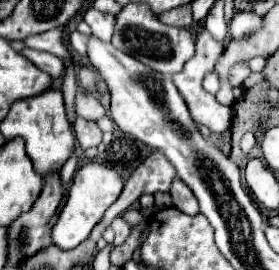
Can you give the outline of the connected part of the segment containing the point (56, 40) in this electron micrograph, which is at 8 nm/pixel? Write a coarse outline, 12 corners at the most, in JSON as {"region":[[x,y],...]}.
{"region":[[64,26],[26,38],[26,46],[72,60],[62,44]]}

